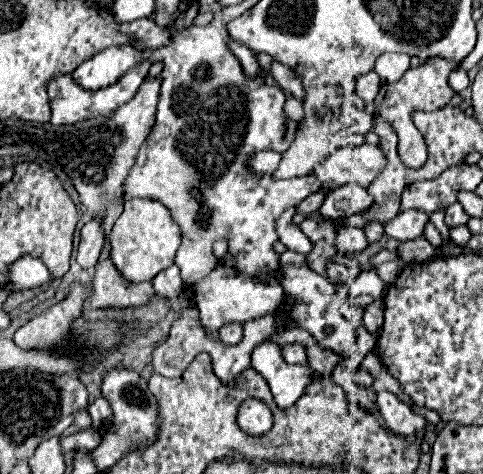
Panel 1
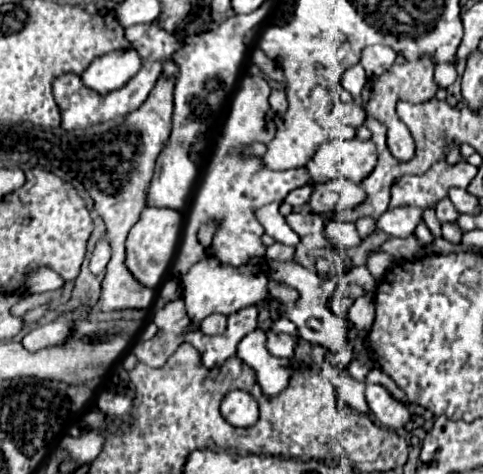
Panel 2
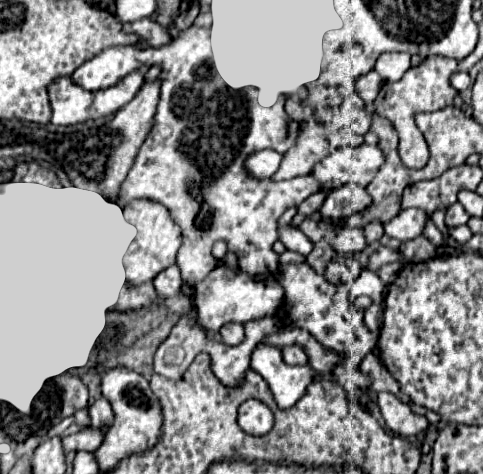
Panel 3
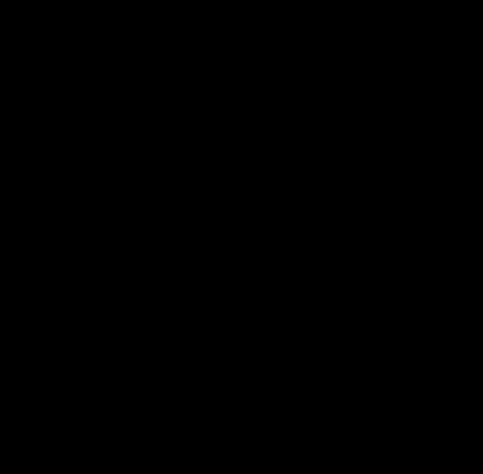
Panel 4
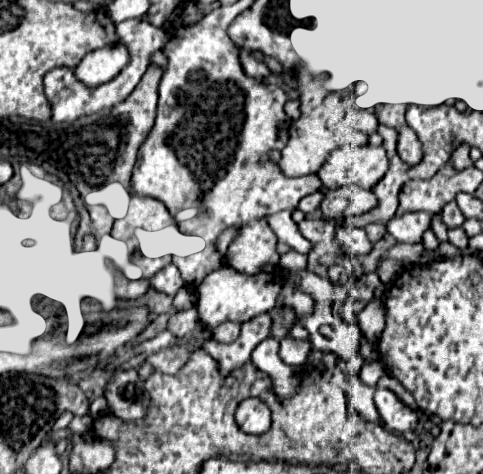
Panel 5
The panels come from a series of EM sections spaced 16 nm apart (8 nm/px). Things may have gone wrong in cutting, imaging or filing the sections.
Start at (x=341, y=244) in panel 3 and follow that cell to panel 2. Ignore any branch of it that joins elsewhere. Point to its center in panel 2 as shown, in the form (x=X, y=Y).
(x=341, y=234)

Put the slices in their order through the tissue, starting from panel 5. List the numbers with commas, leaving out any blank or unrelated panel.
5, 2, 1, 3

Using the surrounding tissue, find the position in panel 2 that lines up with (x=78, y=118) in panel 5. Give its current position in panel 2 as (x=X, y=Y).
(x=90, y=125)

